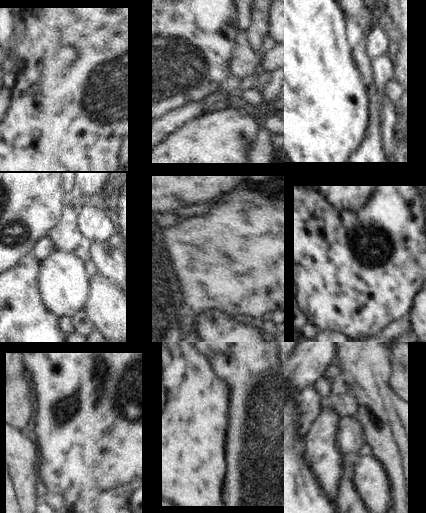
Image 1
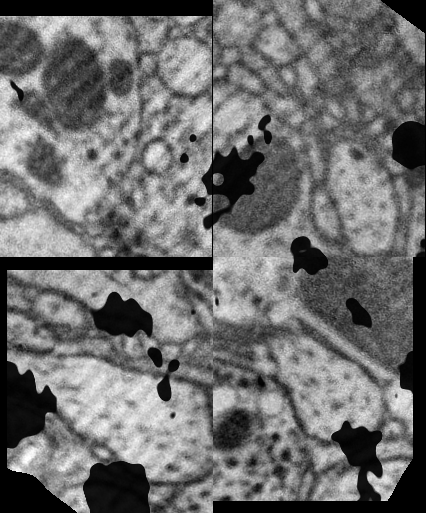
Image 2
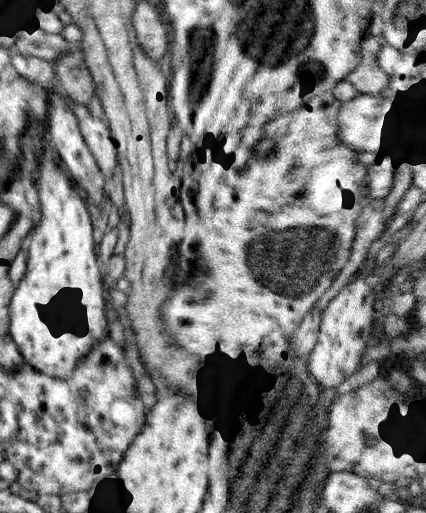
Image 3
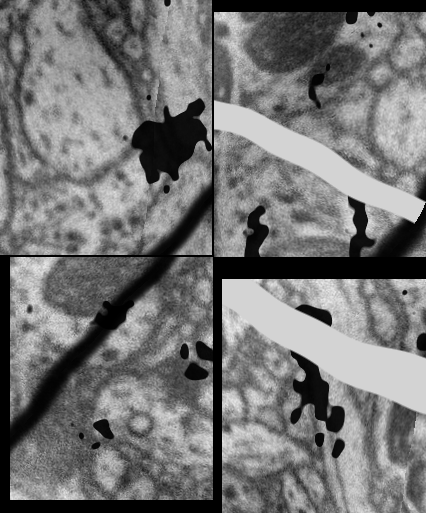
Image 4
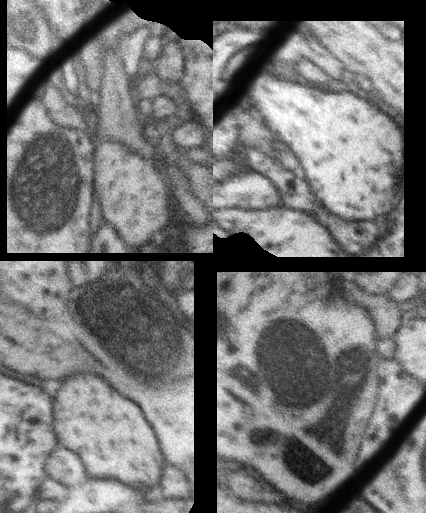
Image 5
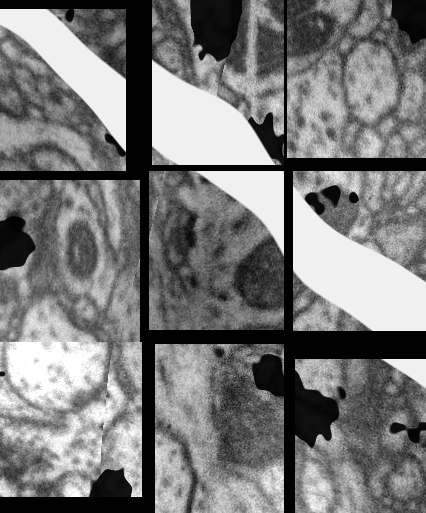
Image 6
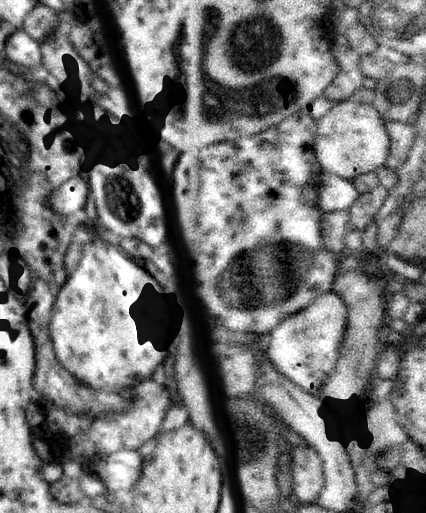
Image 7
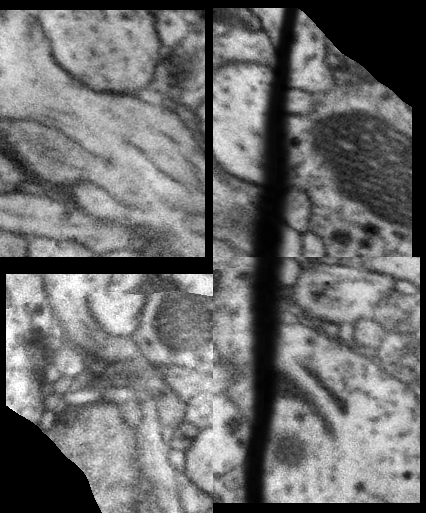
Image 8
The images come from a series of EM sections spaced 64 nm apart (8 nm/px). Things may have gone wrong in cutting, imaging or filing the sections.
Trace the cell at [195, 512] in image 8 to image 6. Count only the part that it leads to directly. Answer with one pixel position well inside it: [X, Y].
[417, 85]

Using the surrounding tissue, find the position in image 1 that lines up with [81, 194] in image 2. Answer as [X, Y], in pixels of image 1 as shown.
[68, 468]

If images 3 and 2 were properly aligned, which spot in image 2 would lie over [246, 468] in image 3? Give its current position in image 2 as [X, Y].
[380, 339]

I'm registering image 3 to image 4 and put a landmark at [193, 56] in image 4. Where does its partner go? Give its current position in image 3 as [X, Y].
[163, 300]

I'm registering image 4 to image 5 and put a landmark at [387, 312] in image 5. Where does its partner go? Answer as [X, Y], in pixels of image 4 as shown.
[411, 53]

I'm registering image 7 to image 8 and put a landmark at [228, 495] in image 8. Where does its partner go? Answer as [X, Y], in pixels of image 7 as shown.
[378, 85]

